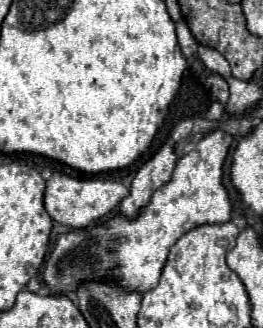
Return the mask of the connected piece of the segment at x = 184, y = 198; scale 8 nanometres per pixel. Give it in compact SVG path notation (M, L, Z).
M214 130L202 138L192 152L178 160L170 182L152 194L152 202L134 222L118 216L88 232L76 230L62 234L46 260L44 284L50 286L52 294L66 294L76 290L80 280L110 276L118 278L128 290L152 290L160 280L170 248L182 234L202 224L222 224L232 218L232 198L222 182L222 166L230 144L232 136L224 130Z

